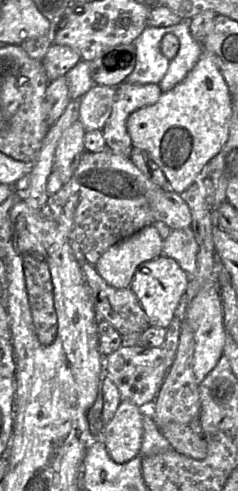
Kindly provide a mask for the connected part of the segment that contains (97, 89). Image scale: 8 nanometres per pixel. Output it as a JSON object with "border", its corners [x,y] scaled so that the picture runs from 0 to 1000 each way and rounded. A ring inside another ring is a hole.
{"border":[[[395,171],[336,202],[328,244],[361,267],[433,263],[466,234],[487,177]]]}

